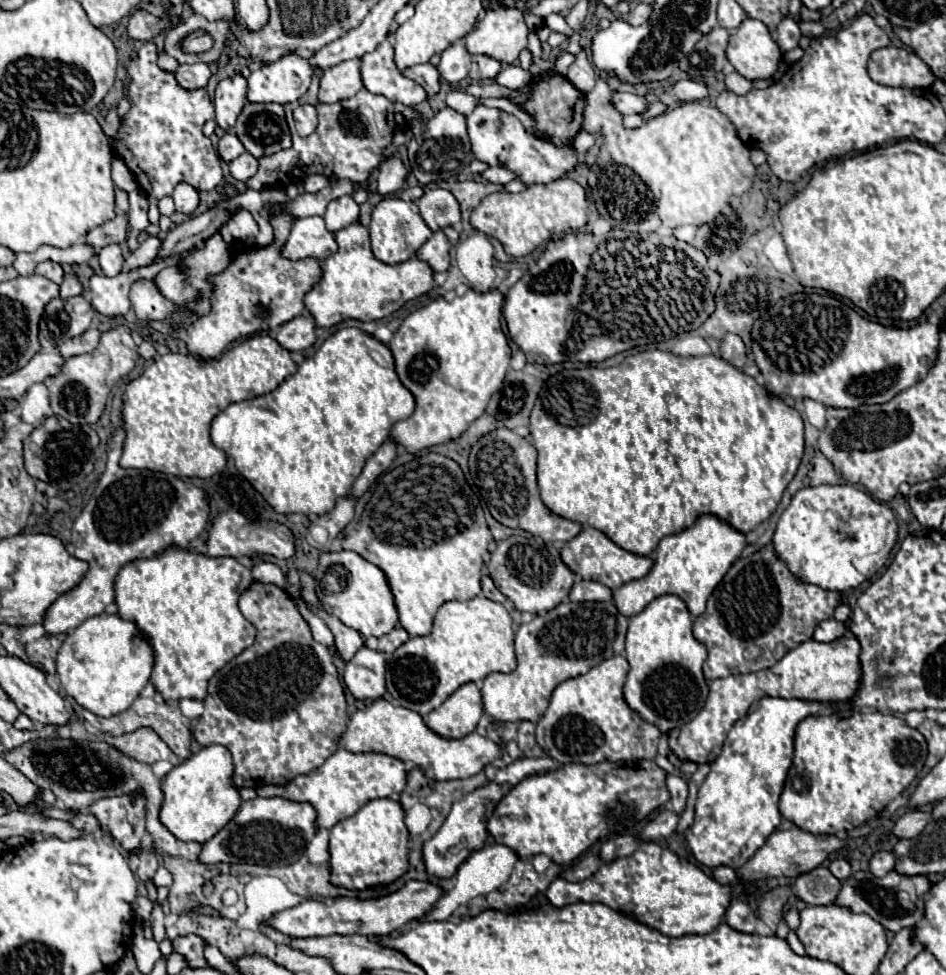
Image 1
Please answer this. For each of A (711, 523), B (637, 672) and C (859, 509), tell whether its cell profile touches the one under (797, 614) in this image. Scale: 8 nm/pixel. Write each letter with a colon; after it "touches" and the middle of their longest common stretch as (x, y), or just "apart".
A: touches (716, 587)
B: touches (705, 649)
C: touches (797, 578)

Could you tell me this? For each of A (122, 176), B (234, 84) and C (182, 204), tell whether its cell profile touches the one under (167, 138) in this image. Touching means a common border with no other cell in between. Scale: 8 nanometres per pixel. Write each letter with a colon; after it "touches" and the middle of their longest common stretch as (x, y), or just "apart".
A: touches (128, 168)
B: touches (213, 108)
C: touches (184, 182)

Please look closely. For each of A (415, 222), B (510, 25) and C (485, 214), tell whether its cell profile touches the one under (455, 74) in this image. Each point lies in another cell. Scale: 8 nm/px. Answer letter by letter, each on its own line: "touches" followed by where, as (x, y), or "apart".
A: apart
B: touches (466, 47)
C: apart

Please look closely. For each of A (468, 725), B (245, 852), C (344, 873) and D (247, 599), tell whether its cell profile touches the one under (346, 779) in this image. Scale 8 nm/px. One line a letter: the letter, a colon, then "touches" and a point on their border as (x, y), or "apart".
A: apart
B: touches (309, 805)
C: touches (362, 806)
D: touches (313, 768)

